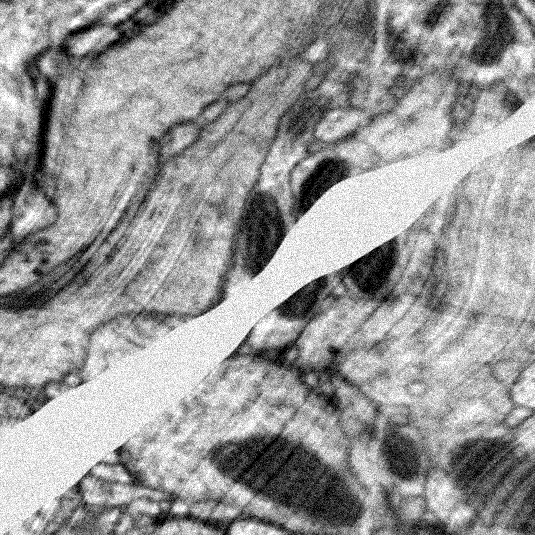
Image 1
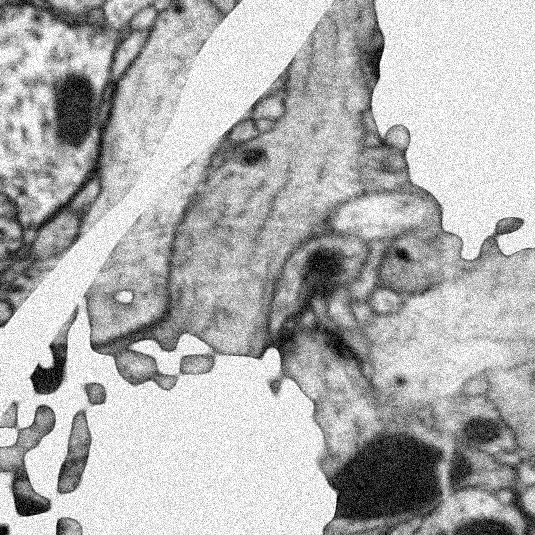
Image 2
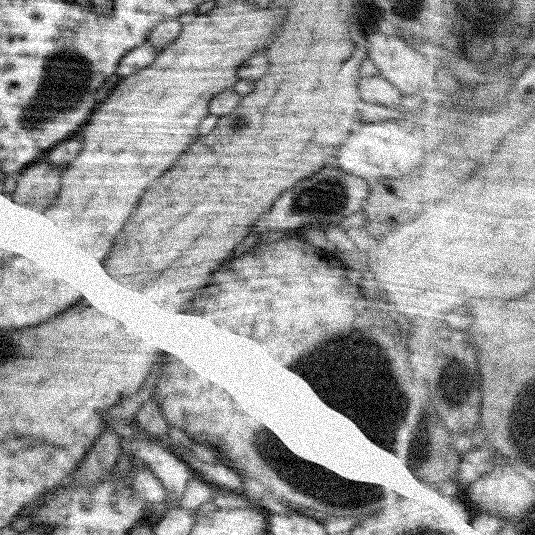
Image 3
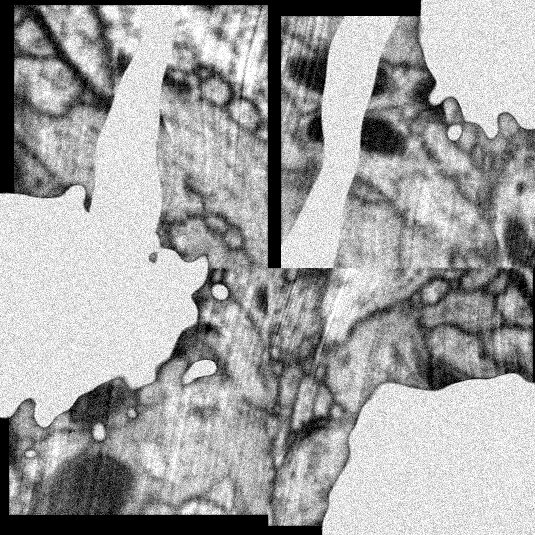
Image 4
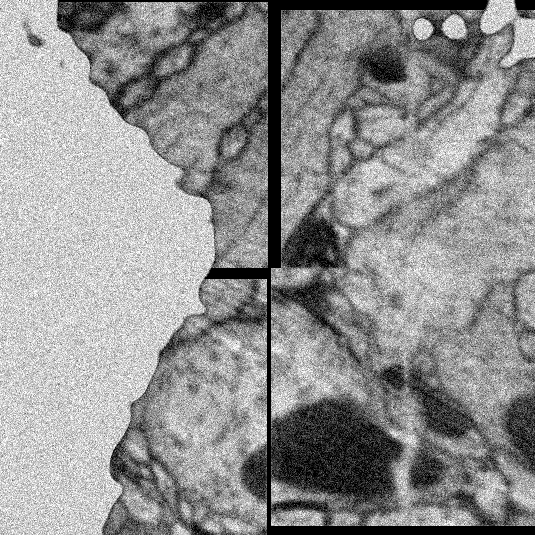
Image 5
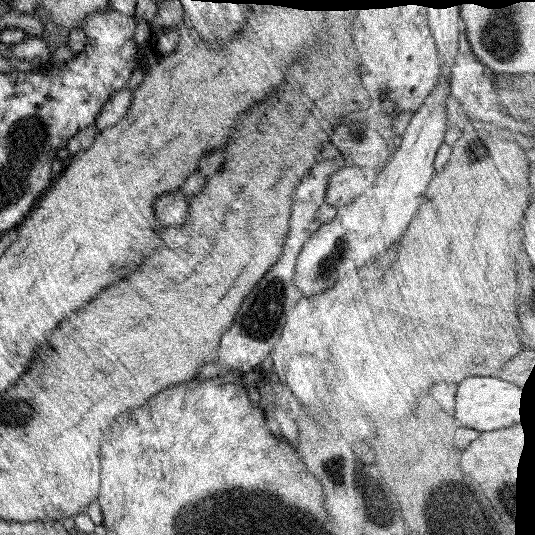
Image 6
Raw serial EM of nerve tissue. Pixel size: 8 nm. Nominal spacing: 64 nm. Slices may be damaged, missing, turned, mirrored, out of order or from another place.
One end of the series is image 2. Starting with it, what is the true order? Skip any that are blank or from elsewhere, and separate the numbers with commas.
2, 3, 5, 6, 1, 4

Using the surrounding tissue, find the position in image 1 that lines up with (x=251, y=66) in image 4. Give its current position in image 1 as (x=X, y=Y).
(x=22, y=27)

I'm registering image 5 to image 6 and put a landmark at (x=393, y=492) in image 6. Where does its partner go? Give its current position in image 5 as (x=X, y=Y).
(x=457, y=399)

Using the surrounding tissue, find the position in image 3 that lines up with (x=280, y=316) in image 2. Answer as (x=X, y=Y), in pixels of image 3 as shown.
(x=258, y=228)

